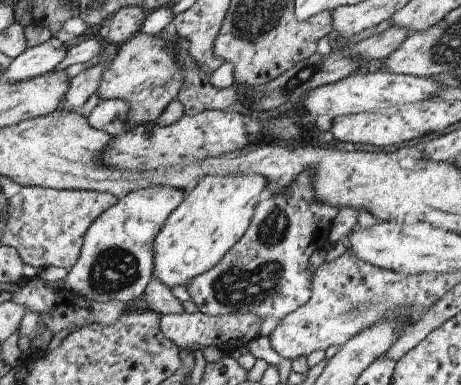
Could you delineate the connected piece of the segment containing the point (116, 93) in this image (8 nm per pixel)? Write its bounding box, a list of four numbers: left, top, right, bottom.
[97,32,185,129]

